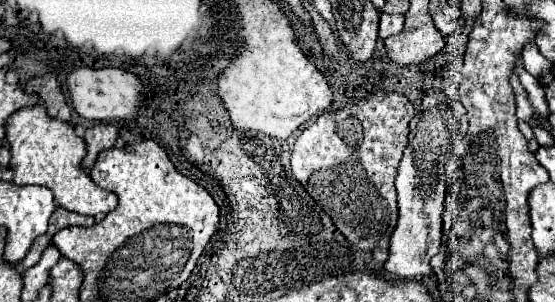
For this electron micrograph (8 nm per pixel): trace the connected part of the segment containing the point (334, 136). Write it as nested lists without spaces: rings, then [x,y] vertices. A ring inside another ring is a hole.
[[[378,91],[338,111],[322,113],[296,137],[292,147],[290,165],[294,179],[304,187],[316,187],[306,189],[310,191],[308,195],[330,215],[334,227],[360,251],[380,249],[388,253],[390,235],[398,223],[394,177],[406,147],[408,123],[414,115],[416,109],[404,95]],[[354,141],[360,141],[360,149],[354,147]]]

